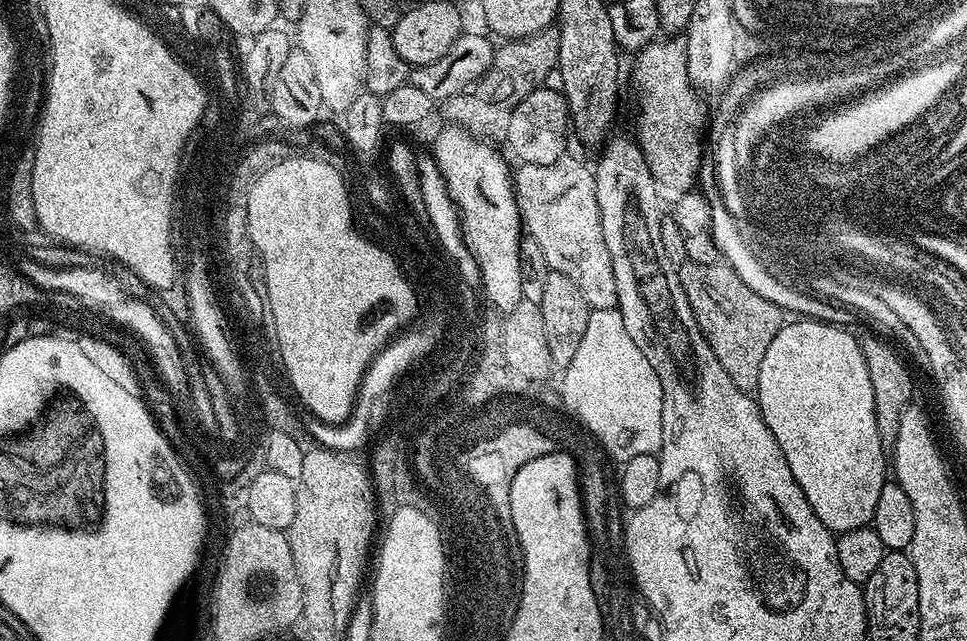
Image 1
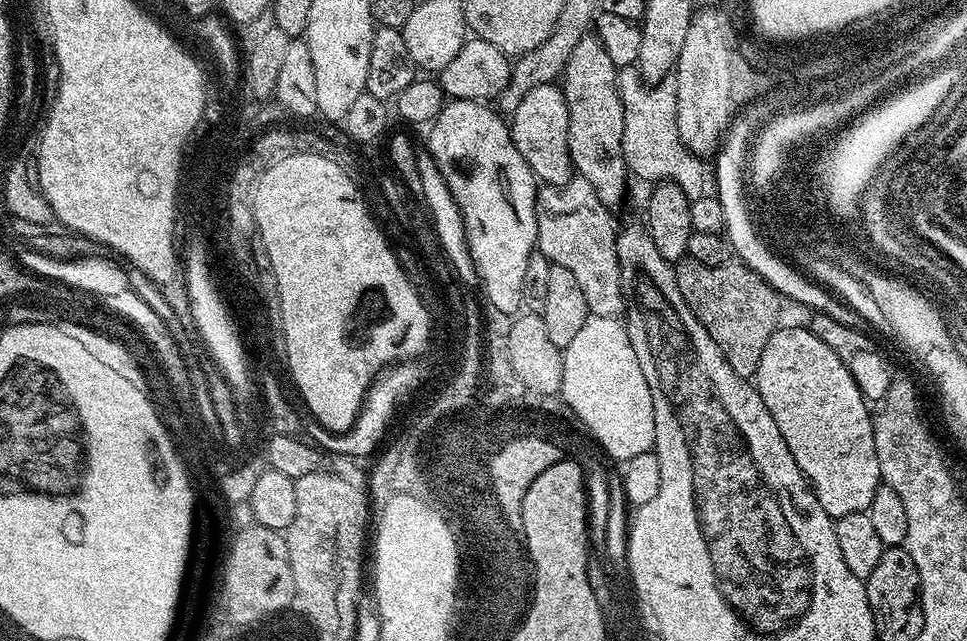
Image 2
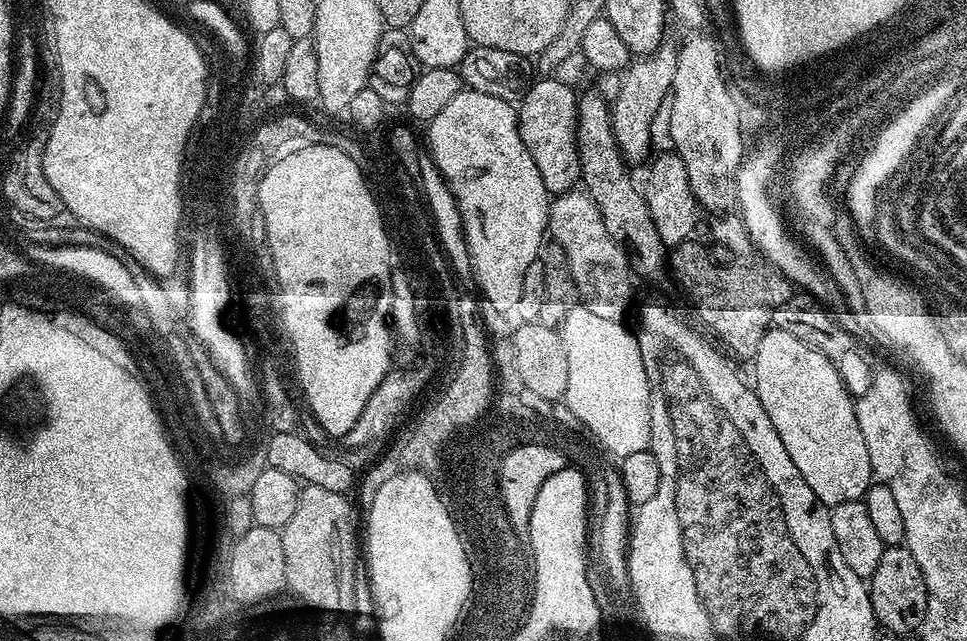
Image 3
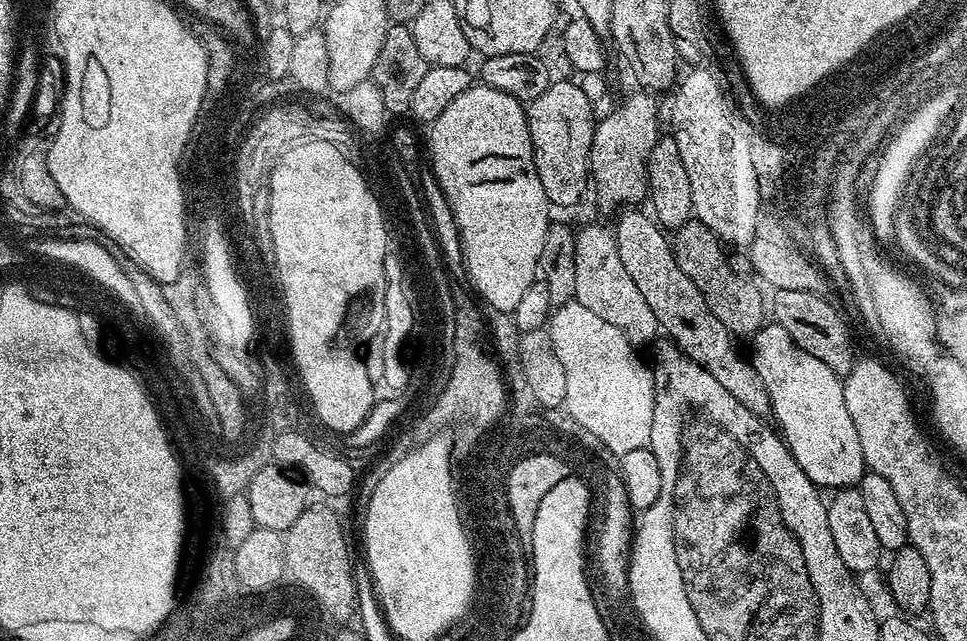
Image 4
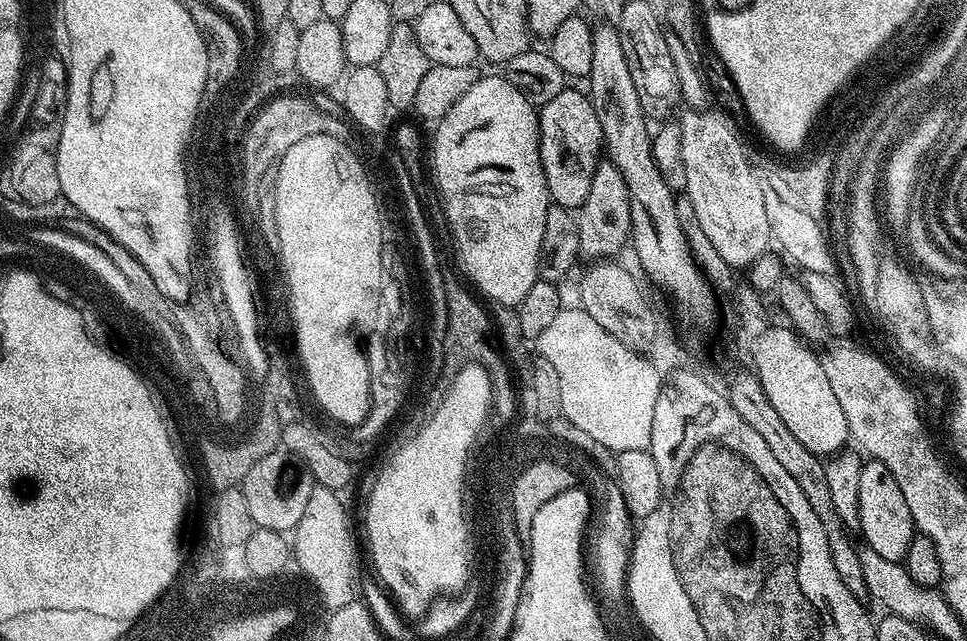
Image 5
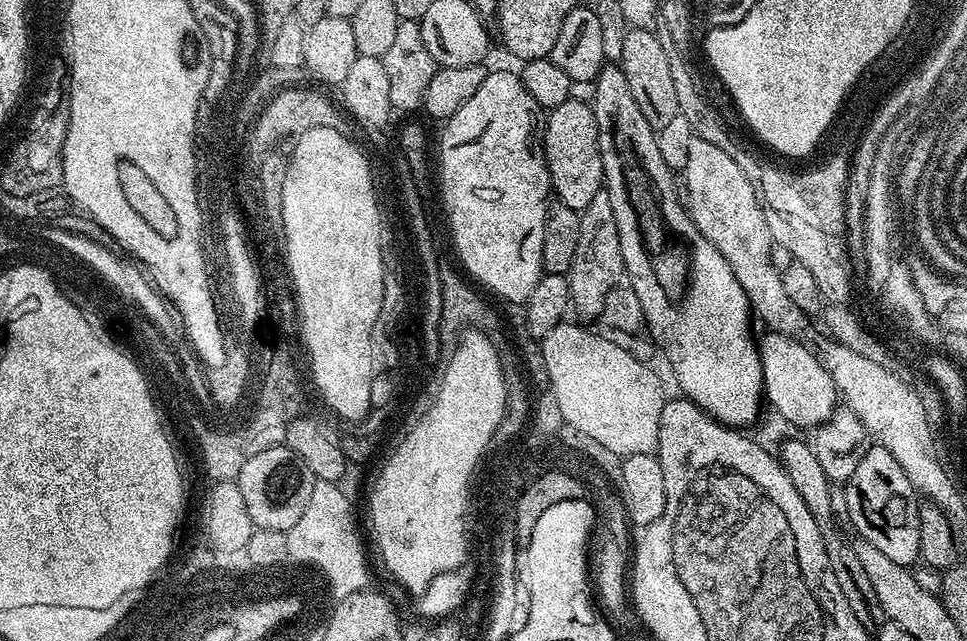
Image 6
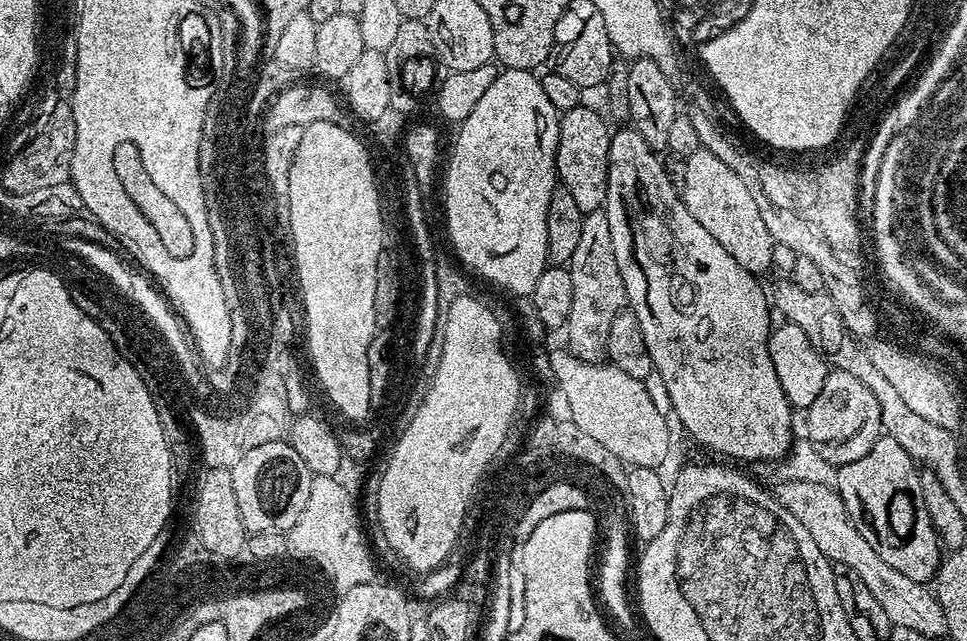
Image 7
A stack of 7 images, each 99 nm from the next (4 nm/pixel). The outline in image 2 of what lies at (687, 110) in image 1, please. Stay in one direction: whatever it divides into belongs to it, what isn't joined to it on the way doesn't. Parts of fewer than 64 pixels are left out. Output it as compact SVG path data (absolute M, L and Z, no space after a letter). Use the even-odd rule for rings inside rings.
M636 66L619 69L616 85L620 87L620 101L624 107L622 154L629 173L640 180L676 184L691 201L705 196L707 188L704 187L710 184L710 168L682 142L678 132L675 87L668 82L649 86Z

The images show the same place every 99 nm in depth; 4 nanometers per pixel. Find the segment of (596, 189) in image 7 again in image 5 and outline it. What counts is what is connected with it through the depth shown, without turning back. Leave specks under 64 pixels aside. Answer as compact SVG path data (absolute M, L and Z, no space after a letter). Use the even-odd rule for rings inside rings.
M566 86L558 98L546 102L539 109L540 157L546 174L546 186L551 203L569 210L579 210L590 194L590 182L594 182L594 170L602 159L604 135L594 114L594 106L587 95Z

